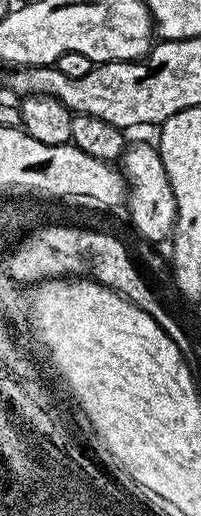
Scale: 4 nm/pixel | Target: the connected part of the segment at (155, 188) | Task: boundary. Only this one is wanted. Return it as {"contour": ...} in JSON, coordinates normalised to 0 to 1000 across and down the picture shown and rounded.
{"contour":[[[677,271],[617,287],[587,310],[592,324],[617,337],[627,359],[627,405],[701,467],[761,477],[831,467],[856,453],[856,440],[876,434],[876,393],[856,376],[856,362],[826,345],[806,322],[791,285],[771,277],[731,279],[716,271]]]}

